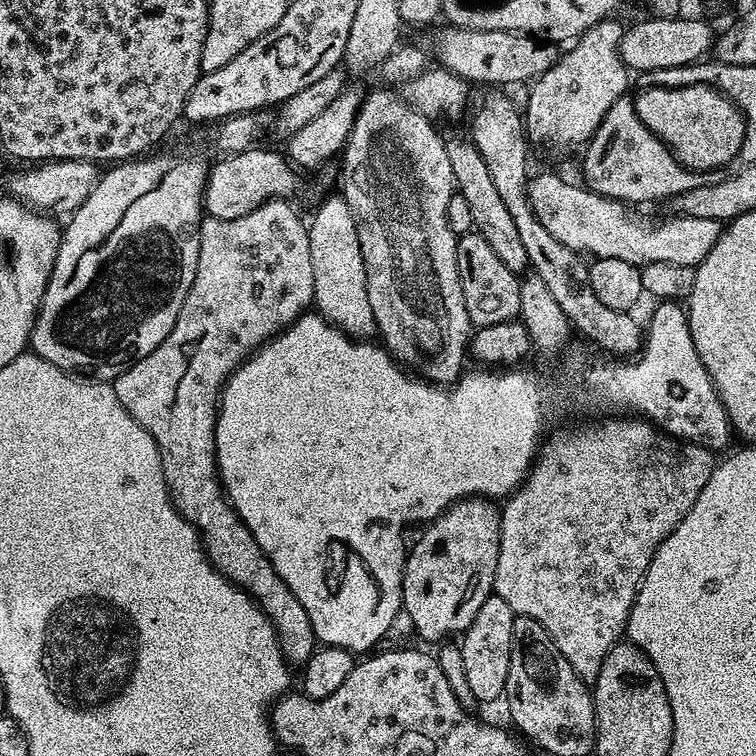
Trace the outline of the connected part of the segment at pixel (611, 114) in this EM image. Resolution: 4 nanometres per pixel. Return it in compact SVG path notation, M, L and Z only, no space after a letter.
M631 90L619 96L610 106L610 110L602 118L602 122L596 128L596 132L587 141L588 149L584 152L584 180L583 183L599 196L605 196L608 200L618 200L628 206L640 206L636 204L648 204L651 200L668 200L680 196L700 186L706 178L698 178L694 173L684 174L674 162L674 153L667 147L660 148L662 137L656 130L648 130L650 124L644 118L638 118L634 112L634 93Z

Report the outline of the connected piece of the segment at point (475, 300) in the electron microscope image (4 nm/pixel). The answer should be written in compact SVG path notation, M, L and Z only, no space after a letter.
M475 230L463 233L456 242L456 257L458 258L458 278L462 282L462 298L466 298L466 314L470 314L470 322L476 328L494 326L507 320L515 320L520 315L520 280L517 273L510 271L490 250L486 238L479 236Z

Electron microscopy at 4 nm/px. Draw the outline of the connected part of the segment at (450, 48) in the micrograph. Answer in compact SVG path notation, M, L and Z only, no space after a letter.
M444 26L440 32L440 41L436 44L436 56L439 67L452 72L469 85L504 86L500 84L520 84L523 80L534 82L546 70L556 65L557 45L541 42L537 37L522 32L506 30L470 30Z

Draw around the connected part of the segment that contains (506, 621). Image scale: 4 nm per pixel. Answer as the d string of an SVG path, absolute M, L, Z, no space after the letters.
M495 594L482 602L474 622L462 634L459 641L462 650L462 663L466 665L466 682L474 694L477 702L484 700L500 700L504 694L506 678L510 674L510 658L512 657L512 635L516 616L502 602L502 598Z

